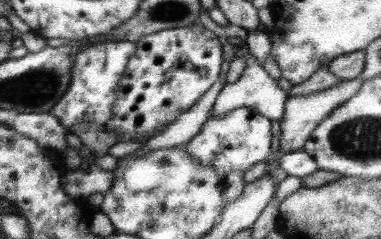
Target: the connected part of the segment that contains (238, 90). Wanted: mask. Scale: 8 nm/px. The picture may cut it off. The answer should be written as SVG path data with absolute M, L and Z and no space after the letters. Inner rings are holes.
M236 47L235 49L235 57L245 54L246 67L235 82L222 85L210 109L212 115L219 116L228 110L249 107L257 111L257 113L264 115L265 118L270 118L271 121L279 122L283 114L284 102L287 97L286 92L263 70L263 67L248 53L245 47L242 47L241 50Z

